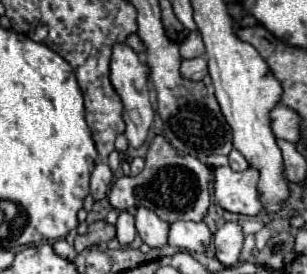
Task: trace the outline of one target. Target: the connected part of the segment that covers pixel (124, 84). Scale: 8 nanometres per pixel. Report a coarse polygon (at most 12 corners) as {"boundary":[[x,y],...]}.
{"boundary":[[114,44],[110,80],[124,102],[126,138],[140,148],[156,116],[150,68]]}

